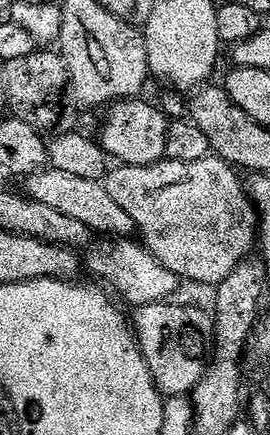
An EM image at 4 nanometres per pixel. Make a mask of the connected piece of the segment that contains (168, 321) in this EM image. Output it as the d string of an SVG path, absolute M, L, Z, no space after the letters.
M159 303L157 305L140 305L133 310L132 328L142 349L144 359L152 371L152 379L158 385L159 393L166 397L185 397L193 394L194 388L206 373L208 364L208 342L214 336L214 319L209 312L197 309L194 305L170 305L174 303Z

